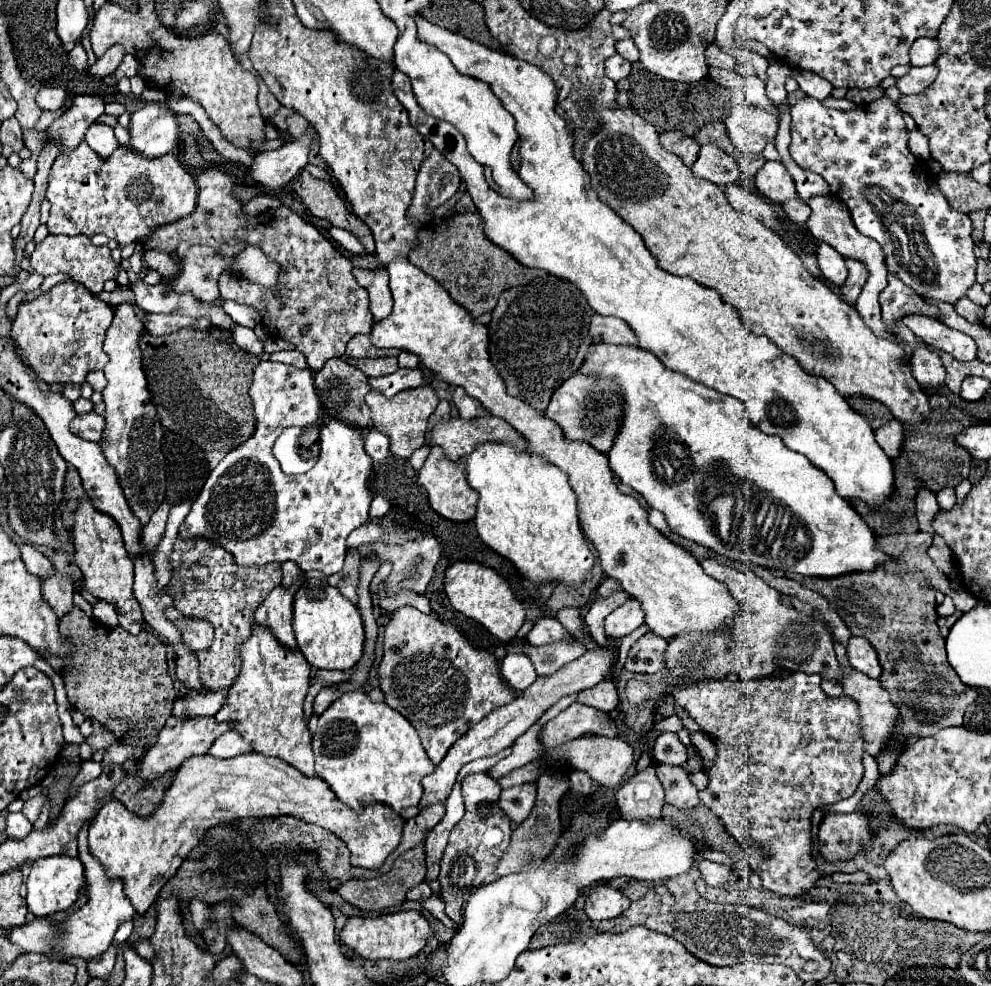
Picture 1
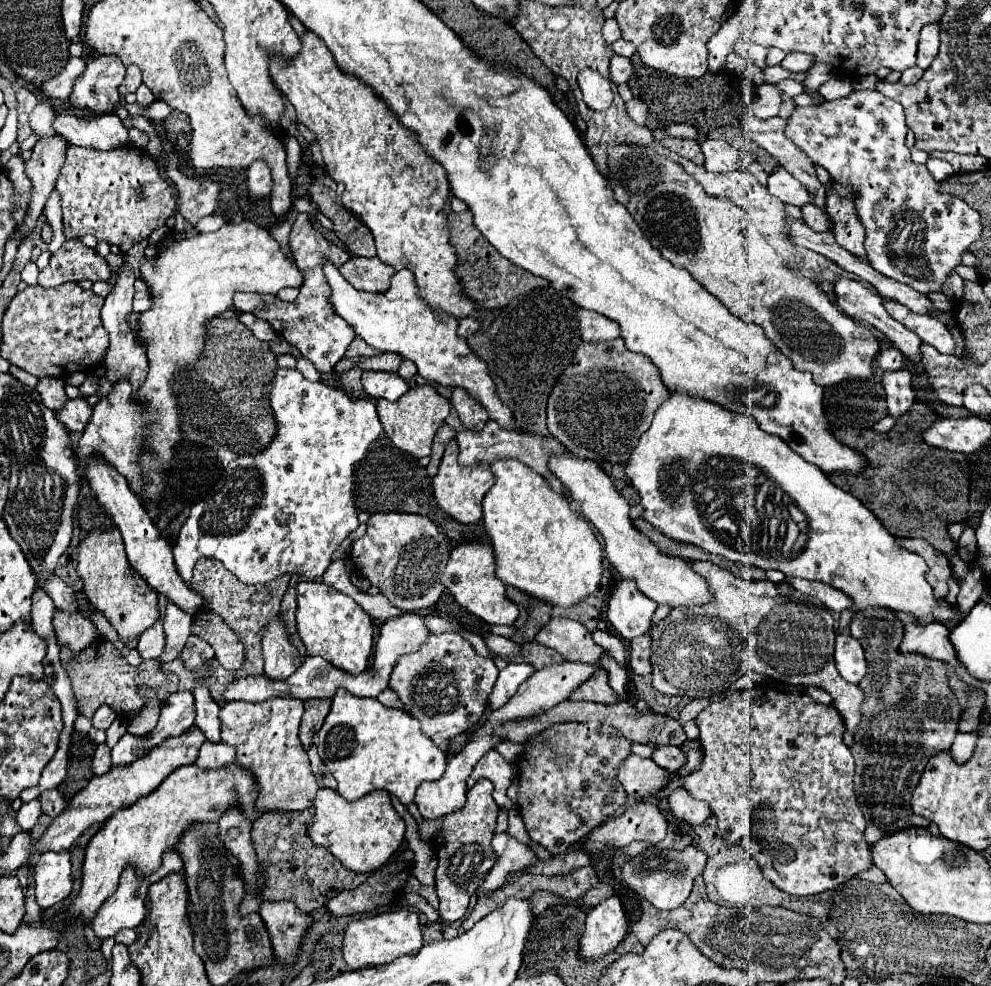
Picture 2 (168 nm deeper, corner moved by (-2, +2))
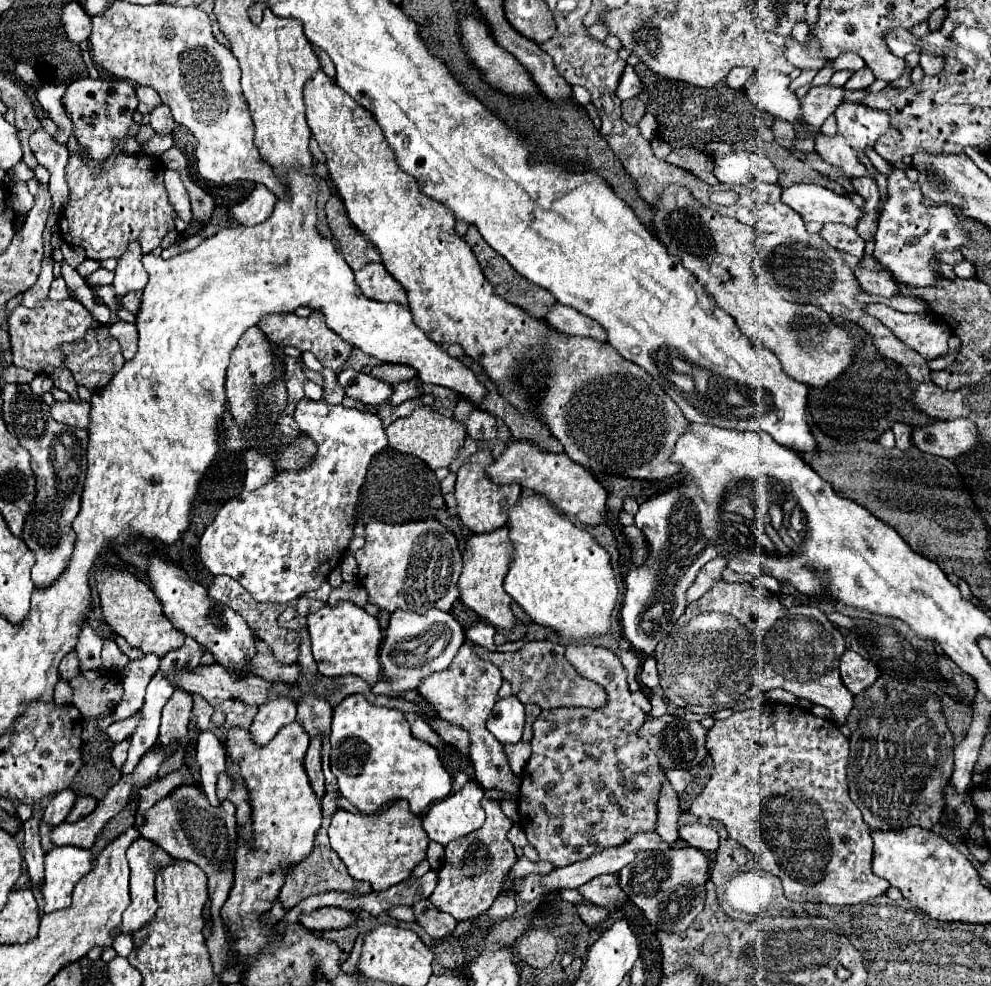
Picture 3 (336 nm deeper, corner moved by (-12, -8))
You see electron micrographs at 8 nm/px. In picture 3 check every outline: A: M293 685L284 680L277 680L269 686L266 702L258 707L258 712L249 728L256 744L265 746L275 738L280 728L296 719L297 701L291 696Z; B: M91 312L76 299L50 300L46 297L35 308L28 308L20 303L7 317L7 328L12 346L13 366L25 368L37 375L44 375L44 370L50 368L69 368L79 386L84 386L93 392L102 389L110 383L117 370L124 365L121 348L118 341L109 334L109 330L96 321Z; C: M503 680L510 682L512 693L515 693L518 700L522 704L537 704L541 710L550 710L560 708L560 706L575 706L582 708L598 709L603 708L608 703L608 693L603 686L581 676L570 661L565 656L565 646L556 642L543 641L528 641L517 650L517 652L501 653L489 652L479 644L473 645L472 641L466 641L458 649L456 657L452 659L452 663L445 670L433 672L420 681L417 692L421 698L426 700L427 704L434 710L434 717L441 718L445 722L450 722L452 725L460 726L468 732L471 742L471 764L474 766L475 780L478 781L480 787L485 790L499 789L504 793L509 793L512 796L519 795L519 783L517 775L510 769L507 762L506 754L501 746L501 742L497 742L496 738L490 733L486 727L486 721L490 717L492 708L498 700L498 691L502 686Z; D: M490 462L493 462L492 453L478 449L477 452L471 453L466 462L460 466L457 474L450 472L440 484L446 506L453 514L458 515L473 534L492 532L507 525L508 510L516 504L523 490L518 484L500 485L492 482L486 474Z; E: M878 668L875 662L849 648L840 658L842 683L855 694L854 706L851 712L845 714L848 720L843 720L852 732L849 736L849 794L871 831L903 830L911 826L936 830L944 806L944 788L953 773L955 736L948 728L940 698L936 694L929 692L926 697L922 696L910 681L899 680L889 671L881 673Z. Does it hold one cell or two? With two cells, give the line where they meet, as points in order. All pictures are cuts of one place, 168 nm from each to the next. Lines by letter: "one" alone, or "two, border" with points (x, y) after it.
A: one
B: two, border (103, 326), (90, 330), (77, 341), (65, 342), (60, 346), (67, 367)
C: two, border (473, 645), (474, 652), (481, 658), (491, 661), (499, 670), (503, 679)
D: two, border (457, 474), (453, 492), (457, 514)
E: two, border (881, 673), (868, 687), (855, 695)

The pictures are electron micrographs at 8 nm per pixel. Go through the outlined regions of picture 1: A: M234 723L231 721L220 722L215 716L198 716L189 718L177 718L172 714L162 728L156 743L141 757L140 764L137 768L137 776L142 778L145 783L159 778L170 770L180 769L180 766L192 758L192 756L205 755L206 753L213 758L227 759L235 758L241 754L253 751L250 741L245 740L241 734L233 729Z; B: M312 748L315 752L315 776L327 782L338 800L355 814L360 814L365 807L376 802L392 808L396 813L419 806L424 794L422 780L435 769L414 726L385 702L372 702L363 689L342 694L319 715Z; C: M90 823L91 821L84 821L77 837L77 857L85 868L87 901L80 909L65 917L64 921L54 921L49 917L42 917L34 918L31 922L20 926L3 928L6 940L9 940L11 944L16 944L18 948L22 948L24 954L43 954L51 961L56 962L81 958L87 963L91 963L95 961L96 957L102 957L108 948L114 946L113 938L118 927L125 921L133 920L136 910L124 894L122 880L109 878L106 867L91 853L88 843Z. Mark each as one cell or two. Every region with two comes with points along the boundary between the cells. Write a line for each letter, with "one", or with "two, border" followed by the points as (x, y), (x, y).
A: two, border (232, 729), (221, 734), (209, 746), (207, 753)
B: one
C: one

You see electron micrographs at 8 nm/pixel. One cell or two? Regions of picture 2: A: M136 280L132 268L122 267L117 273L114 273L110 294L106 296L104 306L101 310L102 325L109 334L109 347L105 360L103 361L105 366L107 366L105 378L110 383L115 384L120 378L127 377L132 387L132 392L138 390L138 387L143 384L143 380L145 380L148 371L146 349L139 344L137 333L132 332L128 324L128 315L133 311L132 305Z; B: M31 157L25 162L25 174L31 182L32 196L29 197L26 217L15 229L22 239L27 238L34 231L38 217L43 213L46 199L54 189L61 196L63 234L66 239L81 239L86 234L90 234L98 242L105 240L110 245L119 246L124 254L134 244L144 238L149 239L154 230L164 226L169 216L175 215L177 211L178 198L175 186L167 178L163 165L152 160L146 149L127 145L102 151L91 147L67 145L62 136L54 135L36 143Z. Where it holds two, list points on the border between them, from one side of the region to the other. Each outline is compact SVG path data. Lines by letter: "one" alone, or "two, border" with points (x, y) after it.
A: one
B: two, border (67, 145), (63, 164), (55, 180), (55, 188)

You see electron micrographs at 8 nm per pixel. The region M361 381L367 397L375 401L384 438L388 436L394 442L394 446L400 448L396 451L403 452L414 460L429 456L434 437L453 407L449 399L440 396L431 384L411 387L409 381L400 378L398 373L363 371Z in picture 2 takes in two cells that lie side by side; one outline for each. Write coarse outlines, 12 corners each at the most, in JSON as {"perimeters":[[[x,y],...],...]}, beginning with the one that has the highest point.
{"perimeters":[[[363,371],[367,397],[395,402],[410,387],[398,373]],[[431,384],[374,401],[384,438],[431,454],[453,407]]]}

